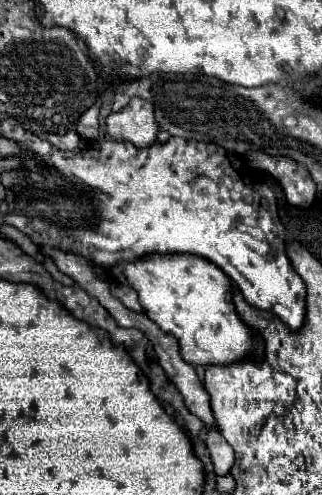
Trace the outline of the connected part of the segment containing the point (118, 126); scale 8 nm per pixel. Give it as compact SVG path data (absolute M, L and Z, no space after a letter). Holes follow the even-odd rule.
M134 98L126 108L108 116L106 130L116 140L128 140L136 148L146 148L156 142L160 126L154 118L152 103L142 98ZM126 112L130 118L126 118Z

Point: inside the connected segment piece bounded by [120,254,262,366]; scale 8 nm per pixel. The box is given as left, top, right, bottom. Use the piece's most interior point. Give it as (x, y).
(186, 295)

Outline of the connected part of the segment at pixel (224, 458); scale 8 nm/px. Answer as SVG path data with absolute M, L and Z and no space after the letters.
M208 428L206 446L210 450L210 456L212 456L216 474L218 476L228 476L230 474L230 468L234 466L234 450L226 444L226 440L214 428Z

